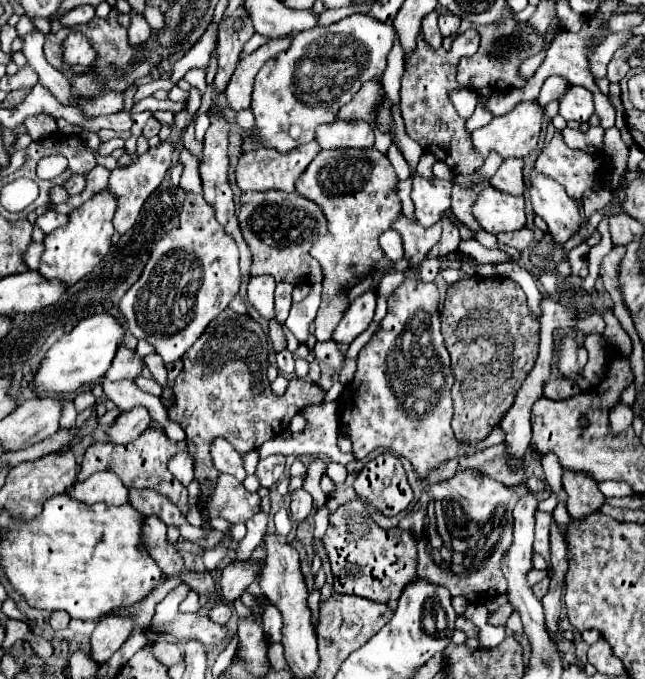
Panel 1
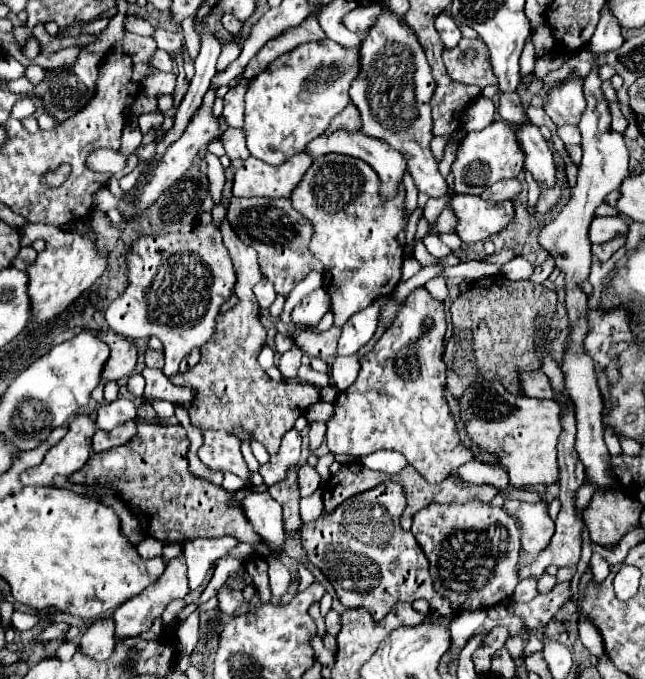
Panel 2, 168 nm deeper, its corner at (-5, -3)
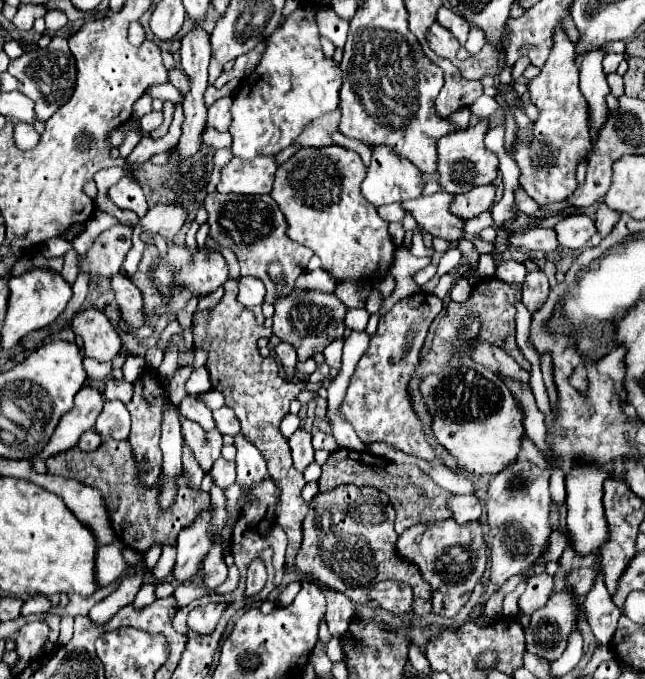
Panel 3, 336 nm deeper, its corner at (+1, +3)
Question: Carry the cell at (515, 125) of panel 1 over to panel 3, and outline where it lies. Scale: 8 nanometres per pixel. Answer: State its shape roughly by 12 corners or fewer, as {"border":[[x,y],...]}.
{"border":[[490,120],[438,140],[440,186],[450,194],[492,184],[498,156]]}

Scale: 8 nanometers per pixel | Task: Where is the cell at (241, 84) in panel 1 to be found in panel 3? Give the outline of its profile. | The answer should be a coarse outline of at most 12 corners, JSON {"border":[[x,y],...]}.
{"border":[[220,98],[208,108],[208,126],[228,132],[232,98]]}

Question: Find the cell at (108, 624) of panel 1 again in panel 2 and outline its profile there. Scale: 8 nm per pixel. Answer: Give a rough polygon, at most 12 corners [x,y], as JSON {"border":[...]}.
{"border":[[184,552],[112,618],[116,636],[138,636],[170,600],[190,592]]}

